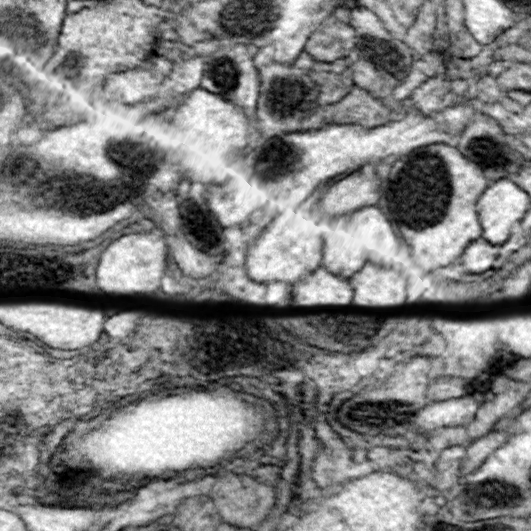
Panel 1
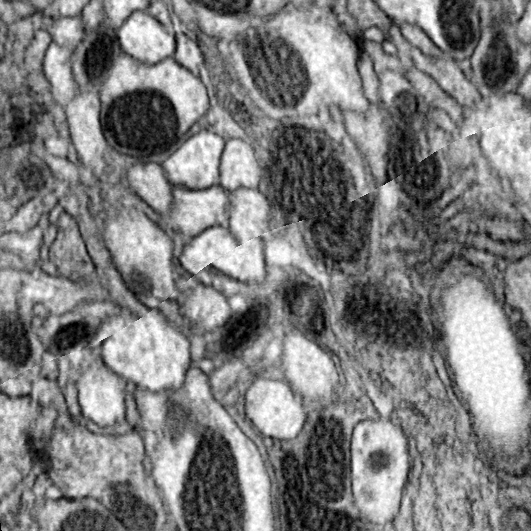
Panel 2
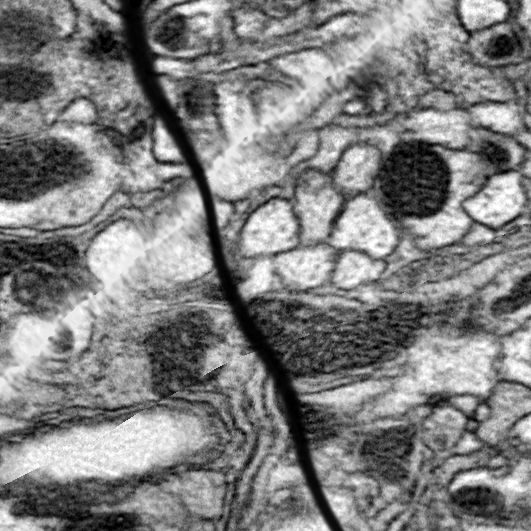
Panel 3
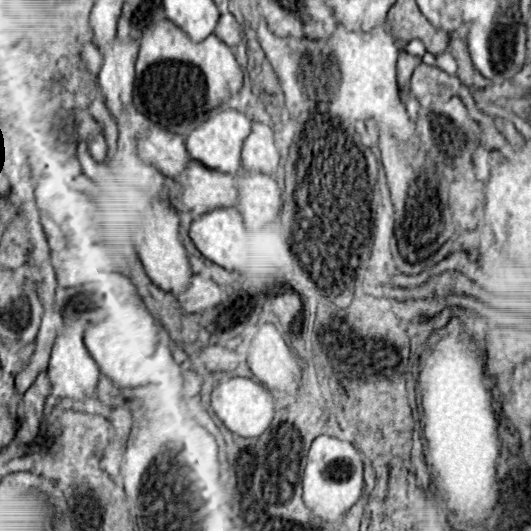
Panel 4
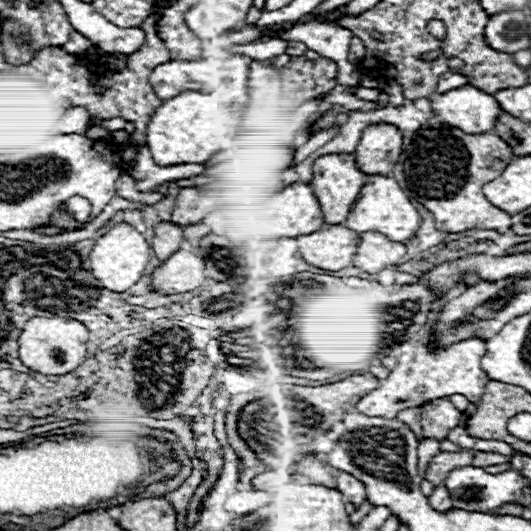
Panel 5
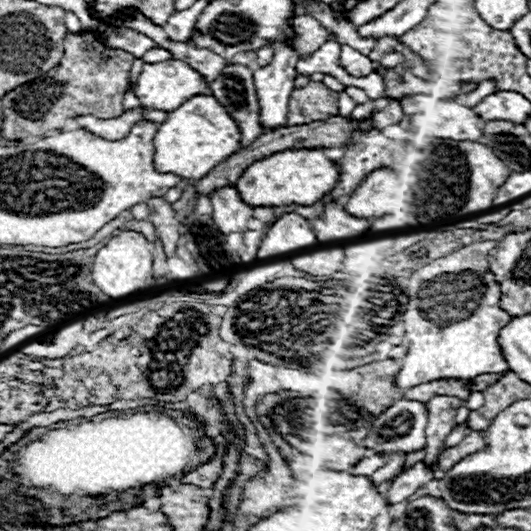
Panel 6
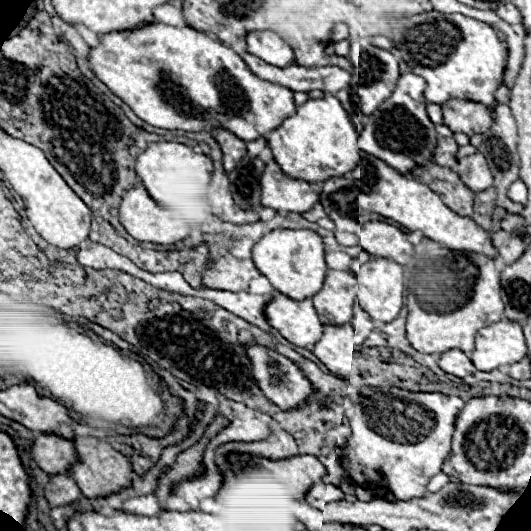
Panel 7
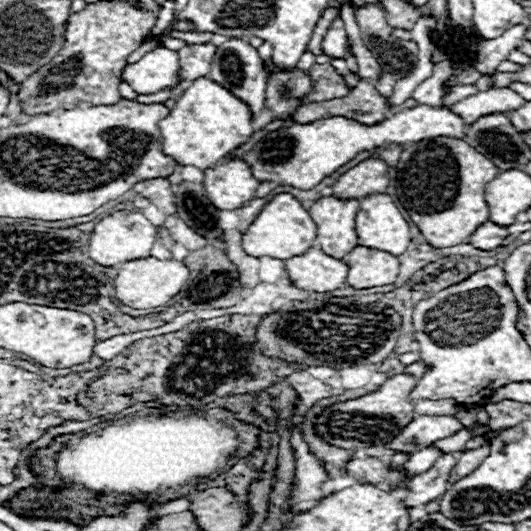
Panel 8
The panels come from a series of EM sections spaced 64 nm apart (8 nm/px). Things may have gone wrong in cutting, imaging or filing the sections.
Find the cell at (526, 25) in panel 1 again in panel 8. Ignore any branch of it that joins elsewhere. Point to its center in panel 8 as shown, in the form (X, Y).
(494, 52)

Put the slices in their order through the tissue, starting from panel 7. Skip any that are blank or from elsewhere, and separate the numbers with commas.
7, 1, 8, 2, 6, 4, 3, 5

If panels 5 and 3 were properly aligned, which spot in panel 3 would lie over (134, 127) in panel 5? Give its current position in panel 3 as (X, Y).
(139, 120)

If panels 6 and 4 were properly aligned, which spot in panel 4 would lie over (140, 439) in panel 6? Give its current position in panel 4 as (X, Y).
(442, 378)

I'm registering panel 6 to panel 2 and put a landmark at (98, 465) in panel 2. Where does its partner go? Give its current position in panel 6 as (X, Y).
(94, 70)

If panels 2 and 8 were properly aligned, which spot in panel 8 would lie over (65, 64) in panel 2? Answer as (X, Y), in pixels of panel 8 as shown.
(501, 112)

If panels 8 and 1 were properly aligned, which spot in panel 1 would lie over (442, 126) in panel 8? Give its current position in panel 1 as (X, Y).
(435, 134)

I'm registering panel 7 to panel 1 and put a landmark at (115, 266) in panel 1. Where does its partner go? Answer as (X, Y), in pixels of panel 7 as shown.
(157, 162)

